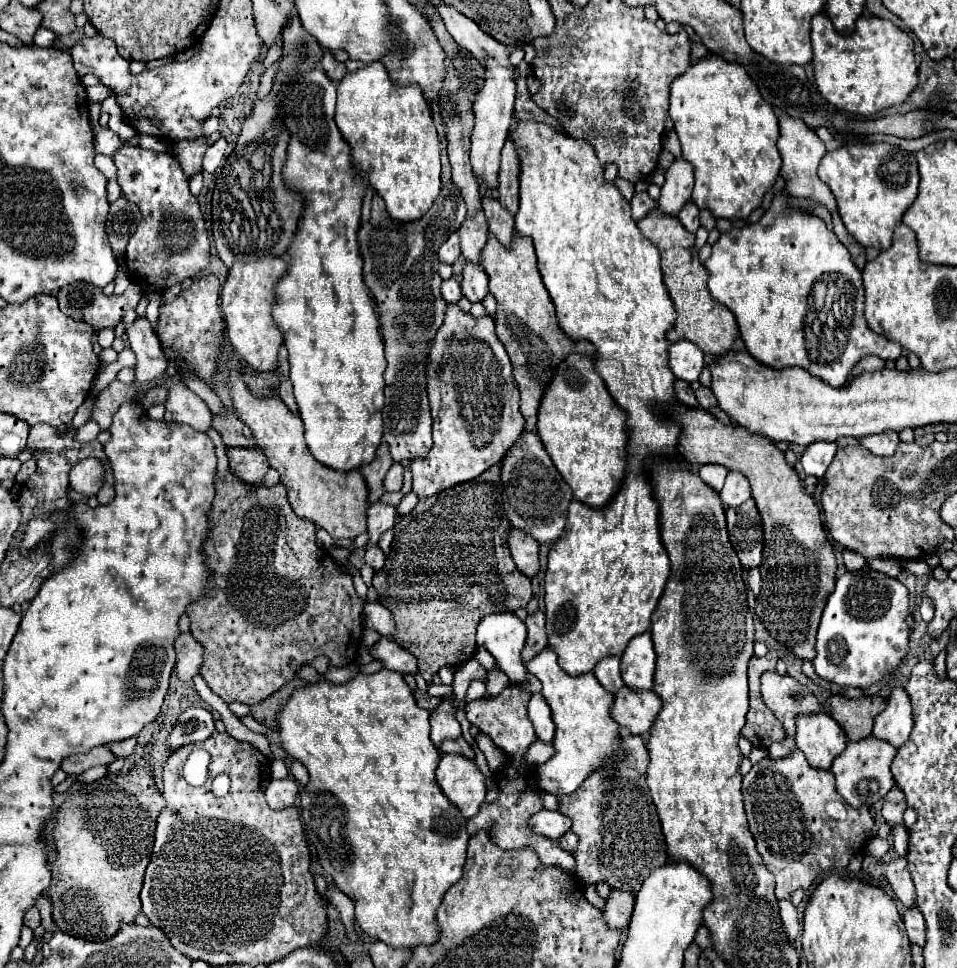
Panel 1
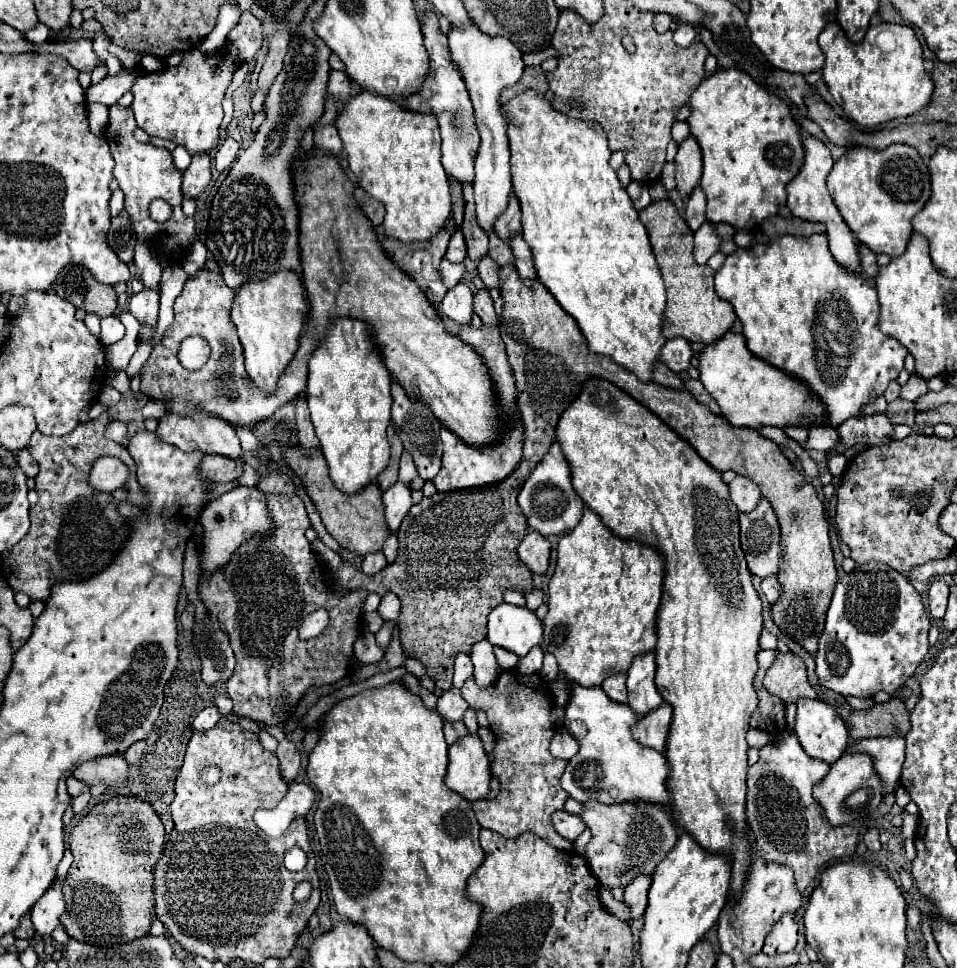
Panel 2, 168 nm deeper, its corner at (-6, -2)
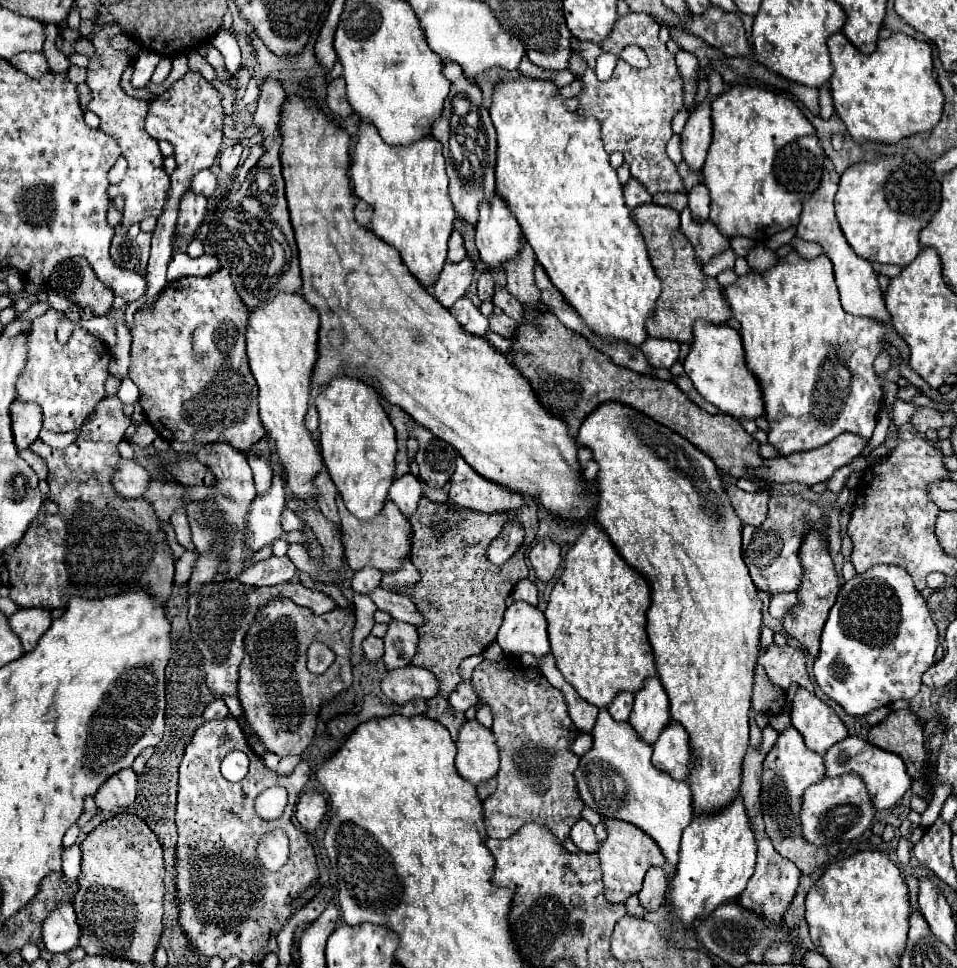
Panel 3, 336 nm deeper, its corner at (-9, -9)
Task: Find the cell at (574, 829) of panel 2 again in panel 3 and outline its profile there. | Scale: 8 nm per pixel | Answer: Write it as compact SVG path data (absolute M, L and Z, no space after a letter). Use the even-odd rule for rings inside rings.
M584 819L574 823L574 827L570 831L570 839L584 853L596 853L598 851L598 841L594 837L594 827Z

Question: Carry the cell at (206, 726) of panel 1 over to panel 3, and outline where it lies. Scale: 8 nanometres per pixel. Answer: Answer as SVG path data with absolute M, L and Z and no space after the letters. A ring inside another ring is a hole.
M214 699L208 709L204 709L204 721L220 721L220 719L226 719L228 717L228 707L224 701L220 699Z

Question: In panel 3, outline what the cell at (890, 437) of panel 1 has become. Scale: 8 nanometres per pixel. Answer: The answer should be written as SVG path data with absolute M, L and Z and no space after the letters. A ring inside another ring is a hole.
M842 433L840 437L836 437L834 441L830 441L828 445L822 445L818 449L812 451L804 451L804 453L794 453L794 455L782 455L776 459L768 459L764 461L764 465L760 469L750 469L750 473L756 473L762 479L768 479L772 483L792 483L792 481L800 481L804 485L816 485L822 483L826 479L832 477L832 473L844 465L848 465L854 457L858 457L864 449L864 439L856 437L854 433Z

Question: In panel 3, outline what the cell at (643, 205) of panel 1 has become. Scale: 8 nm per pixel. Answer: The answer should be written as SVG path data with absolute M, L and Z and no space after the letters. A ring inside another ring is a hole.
M630 179L626 185L624 185L624 197L626 197L626 205L630 209L636 209L644 203L650 203L652 201L652 195L644 189L644 185L638 181L638 179Z

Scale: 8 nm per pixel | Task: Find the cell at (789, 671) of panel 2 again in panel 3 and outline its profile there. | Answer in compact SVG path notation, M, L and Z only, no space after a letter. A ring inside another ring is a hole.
M772 645L766 649L766 653L760 655L758 663L766 669L772 685L778 685L784 691L788 691L792 685L814 691L806 673L806 661L802 649L794 649L790 645L784 647Z

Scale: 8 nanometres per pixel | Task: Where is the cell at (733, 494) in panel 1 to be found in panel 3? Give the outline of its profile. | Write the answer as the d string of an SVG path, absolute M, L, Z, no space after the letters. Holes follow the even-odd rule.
M728 485L728 497L736 511L736 515L742 519L742 523L748 525L760 525L766 519L766 505L768 505L768 493L746 493L738 489L736 485Z

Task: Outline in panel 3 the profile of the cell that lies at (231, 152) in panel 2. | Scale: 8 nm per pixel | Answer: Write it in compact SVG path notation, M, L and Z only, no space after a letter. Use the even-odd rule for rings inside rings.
M240 145L238 147L226 147L220 153L220 157L218 157L218 163L220 163L222 171L228 173L228 175L232 175L236 171L238 163L240 163L240 155L242 155L242 147Z

